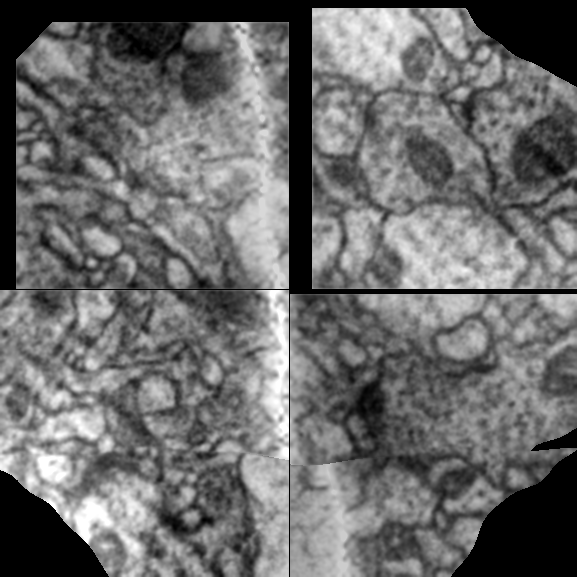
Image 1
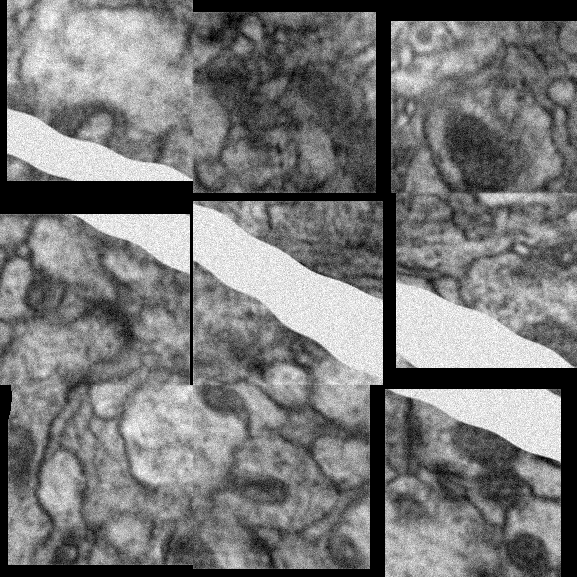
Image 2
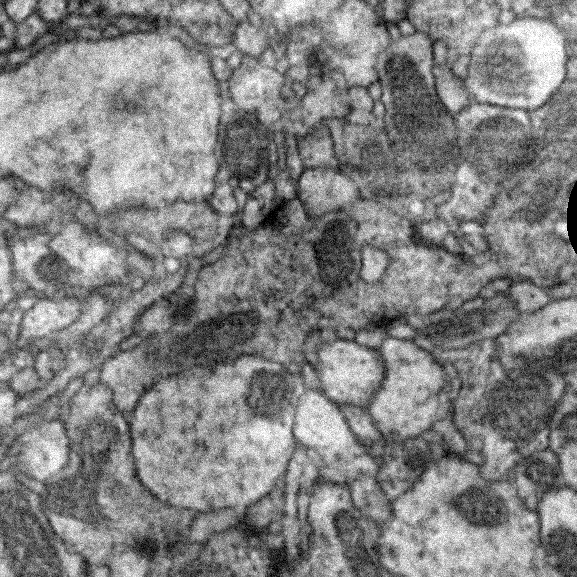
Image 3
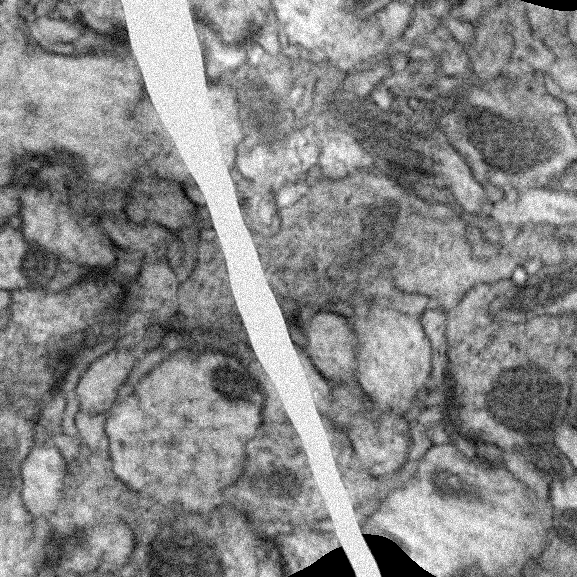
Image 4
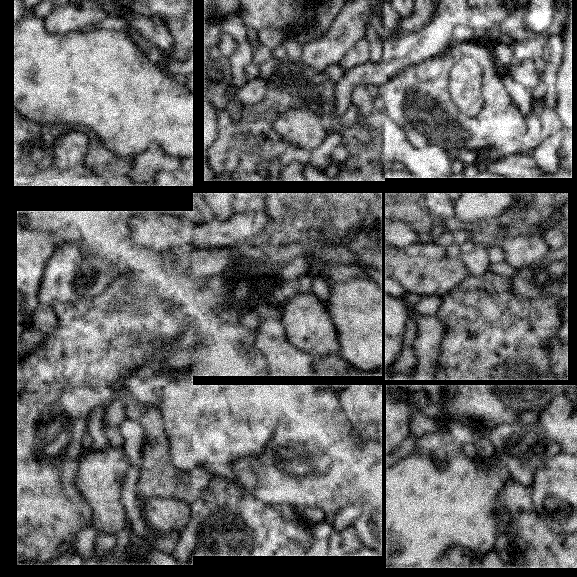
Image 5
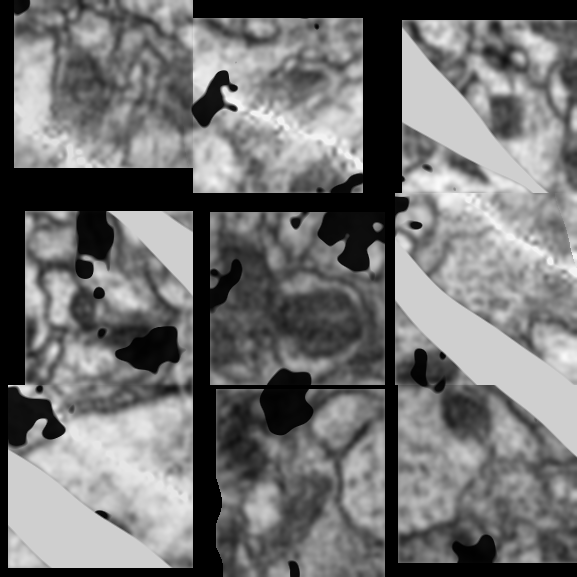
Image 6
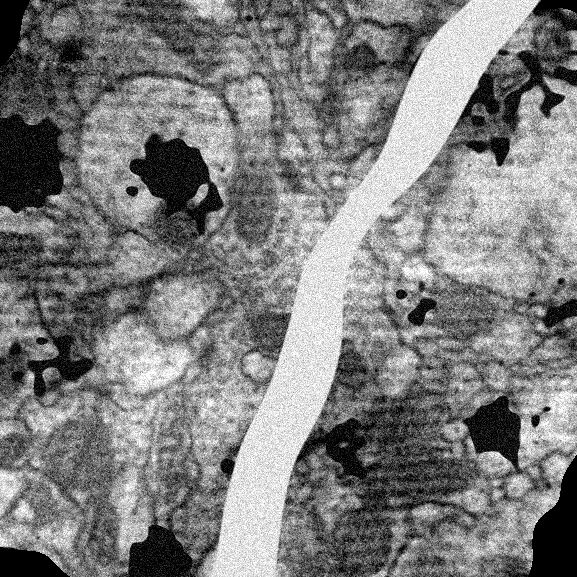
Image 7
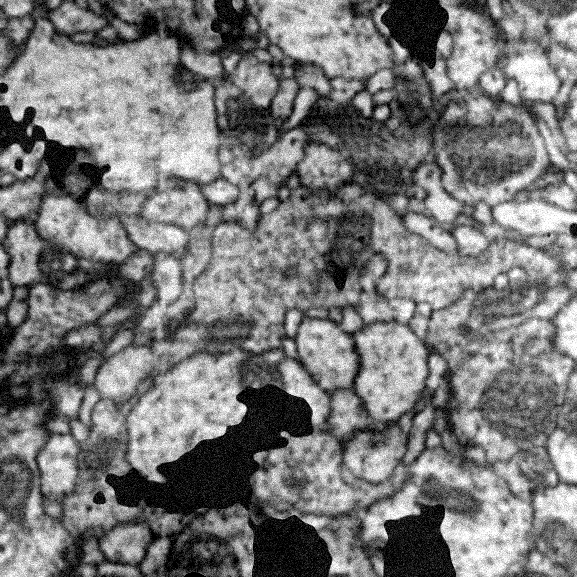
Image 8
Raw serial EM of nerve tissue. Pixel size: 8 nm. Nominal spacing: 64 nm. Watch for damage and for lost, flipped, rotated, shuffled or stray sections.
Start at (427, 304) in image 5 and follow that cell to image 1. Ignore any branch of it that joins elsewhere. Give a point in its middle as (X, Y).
(194, 195)

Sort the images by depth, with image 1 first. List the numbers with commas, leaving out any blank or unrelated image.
1, 5, 2, 4, 8, 6, 7, 3

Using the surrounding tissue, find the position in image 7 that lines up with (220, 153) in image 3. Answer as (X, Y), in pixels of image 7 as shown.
(460, 282)

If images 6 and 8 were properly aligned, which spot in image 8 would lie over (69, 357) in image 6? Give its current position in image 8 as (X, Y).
(38, 311)

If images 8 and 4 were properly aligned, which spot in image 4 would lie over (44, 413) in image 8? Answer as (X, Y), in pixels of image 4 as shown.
(27, 419)

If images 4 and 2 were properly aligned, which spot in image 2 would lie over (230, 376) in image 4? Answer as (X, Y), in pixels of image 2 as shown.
(220, 392)

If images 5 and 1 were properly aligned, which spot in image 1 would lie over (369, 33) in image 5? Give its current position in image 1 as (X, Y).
(41, 407)

